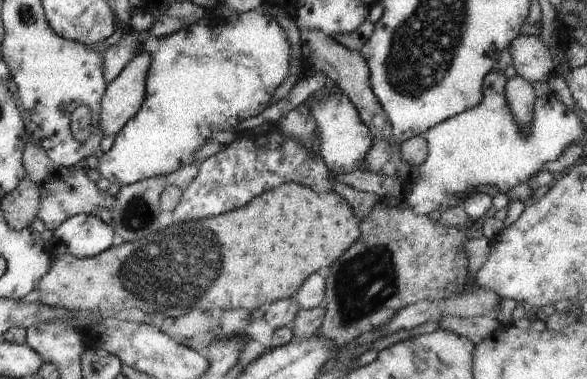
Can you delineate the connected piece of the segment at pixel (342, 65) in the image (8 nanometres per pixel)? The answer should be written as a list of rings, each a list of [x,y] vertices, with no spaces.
[[[299,29],[299,34],[303,46],[302,56],[307,58],[317,72],[323,72],[331,83],[335,84],[347,98],[351,100],[357,109],[362,121],[371,120],[369,112],[373,112],[375,118],[379,118],[381,124],[389,123],[388,116],[383,110],[379,101],[374,97],[369,84],[369,69],[360,51],[352,51],[339,44],[333,37],[327,36],[317,29]]]

